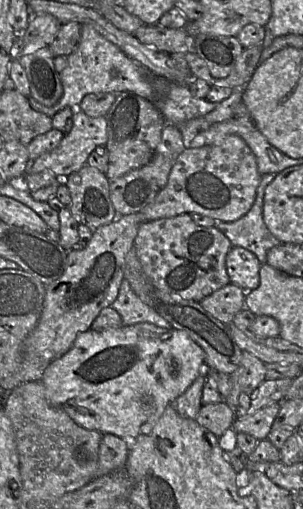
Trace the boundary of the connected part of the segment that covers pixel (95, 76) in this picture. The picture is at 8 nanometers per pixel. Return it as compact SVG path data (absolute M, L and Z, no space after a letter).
M83 24L78 48L67 56L68 64L59 73L63 87L60 100L52 107L45 106L29 96L31 107L49 117L66 107L78 108L82 99L91 93L133 92L152 101L162 113L167 124L177 126L212 112L218 103L195 97L187 84L170 82L163 76L154 75L139 62L127 56L118 46L109 42L89 24Z

